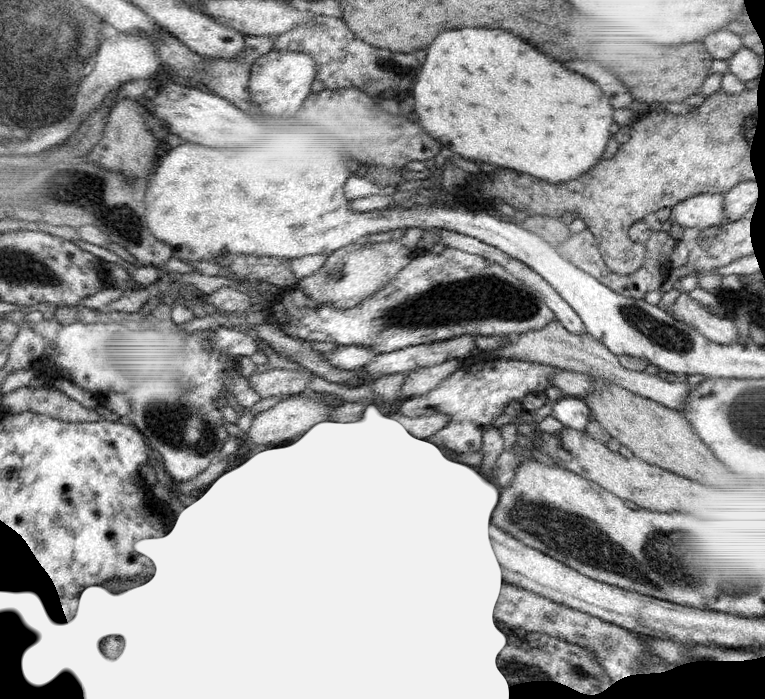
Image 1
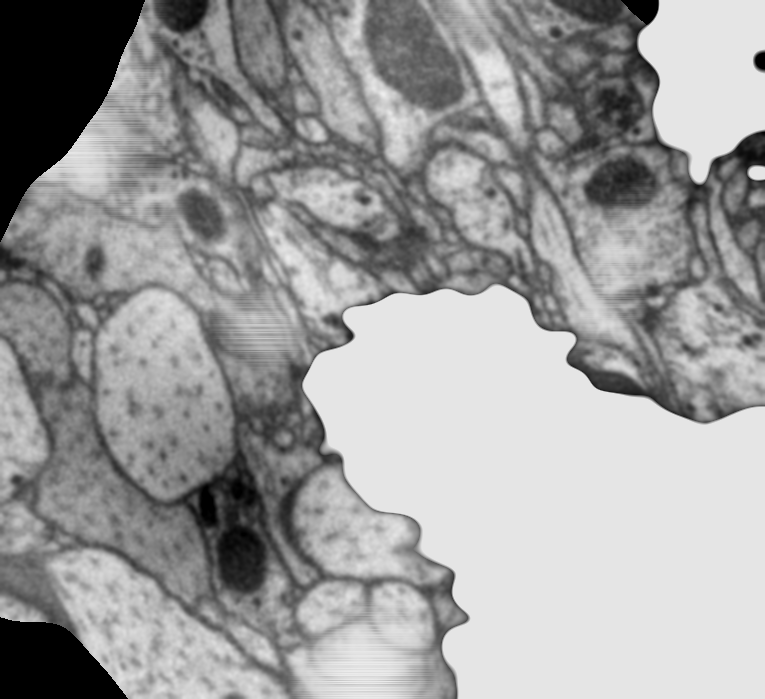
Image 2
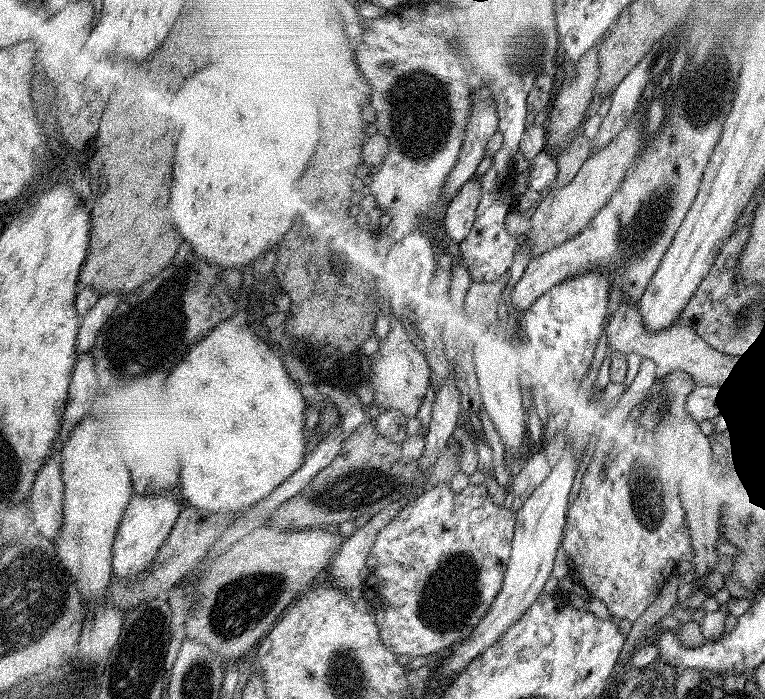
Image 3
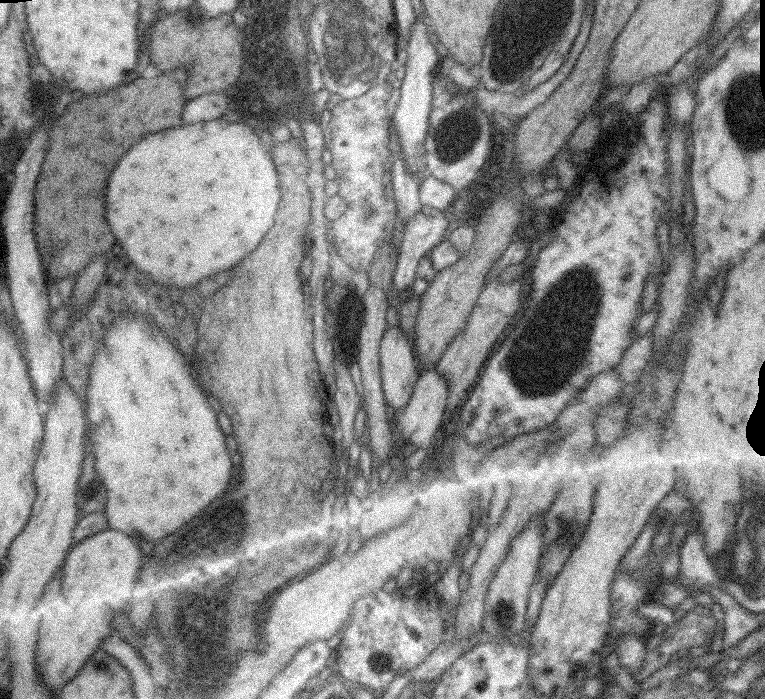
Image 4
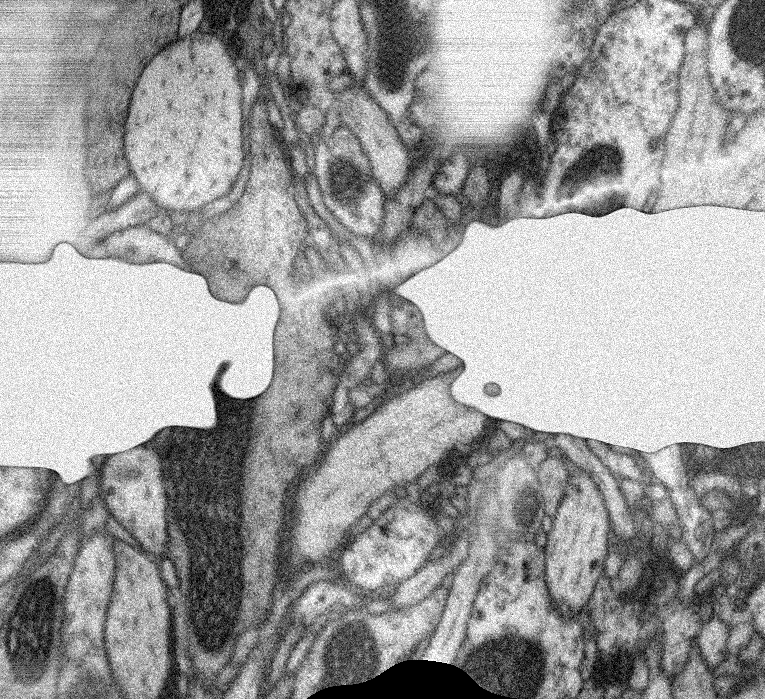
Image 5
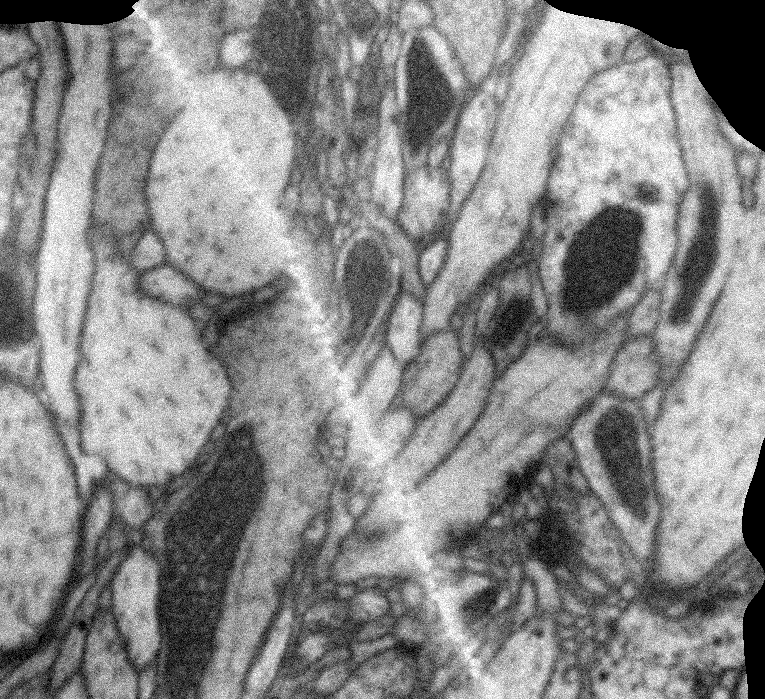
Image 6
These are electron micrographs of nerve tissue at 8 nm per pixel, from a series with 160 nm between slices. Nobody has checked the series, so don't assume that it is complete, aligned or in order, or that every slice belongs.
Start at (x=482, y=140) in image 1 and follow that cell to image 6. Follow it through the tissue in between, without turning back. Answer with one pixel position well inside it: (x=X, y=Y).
(x=228, y=193)

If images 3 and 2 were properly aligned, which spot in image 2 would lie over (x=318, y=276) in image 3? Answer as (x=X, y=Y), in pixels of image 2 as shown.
(x=270, y=389)

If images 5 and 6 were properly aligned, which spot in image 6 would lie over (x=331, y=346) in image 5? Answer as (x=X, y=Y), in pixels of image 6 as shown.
(x=326, y=456)

